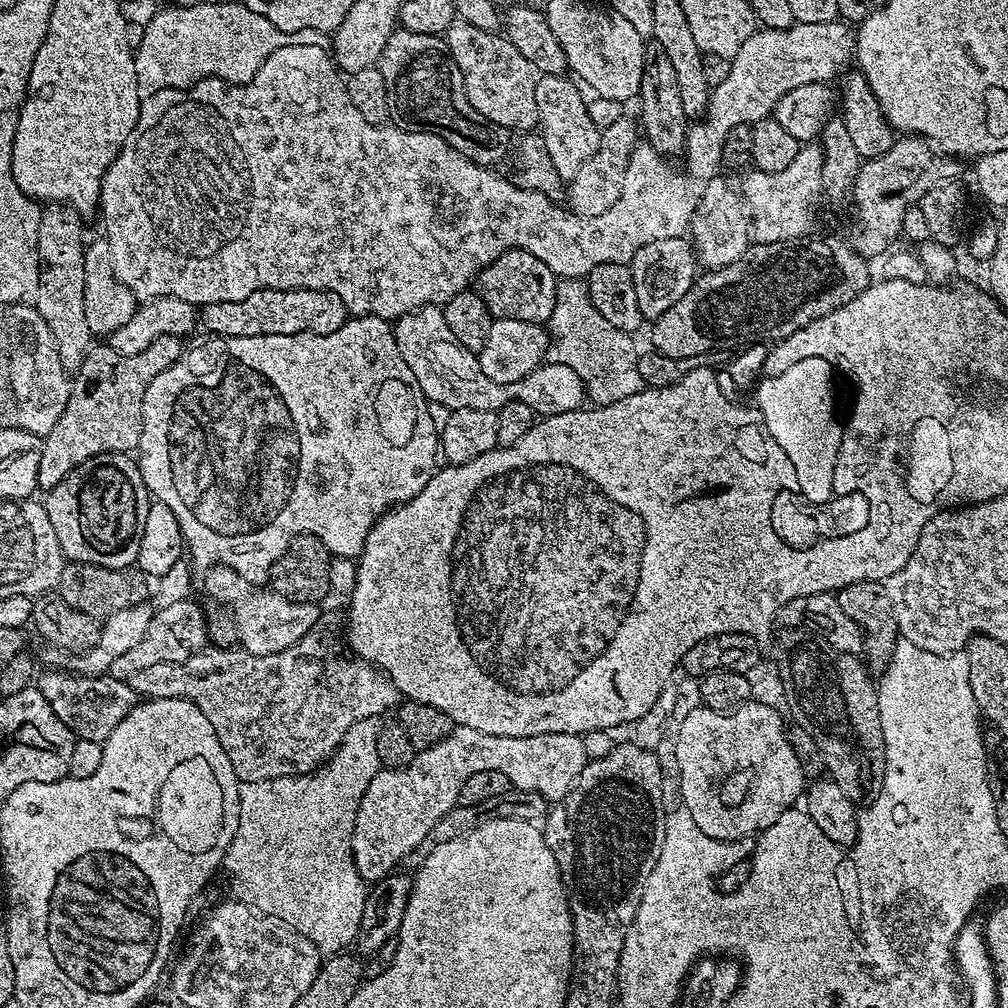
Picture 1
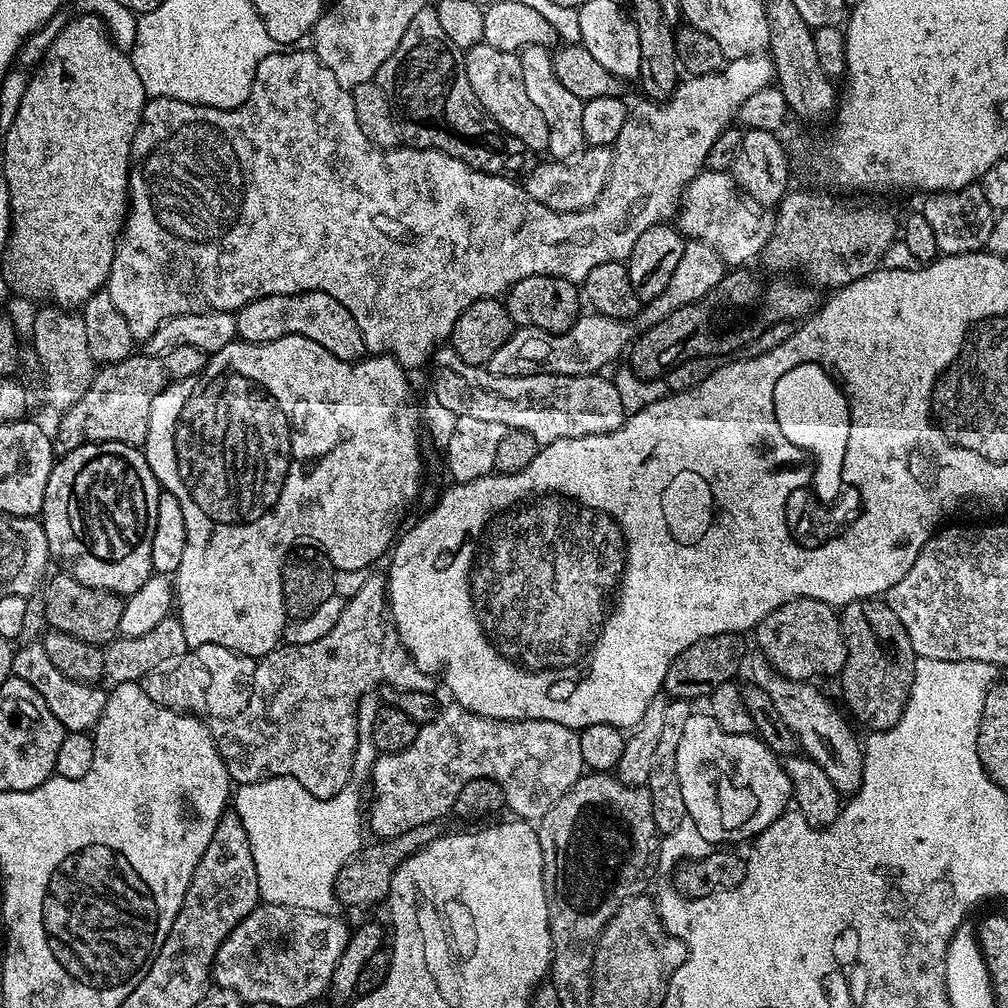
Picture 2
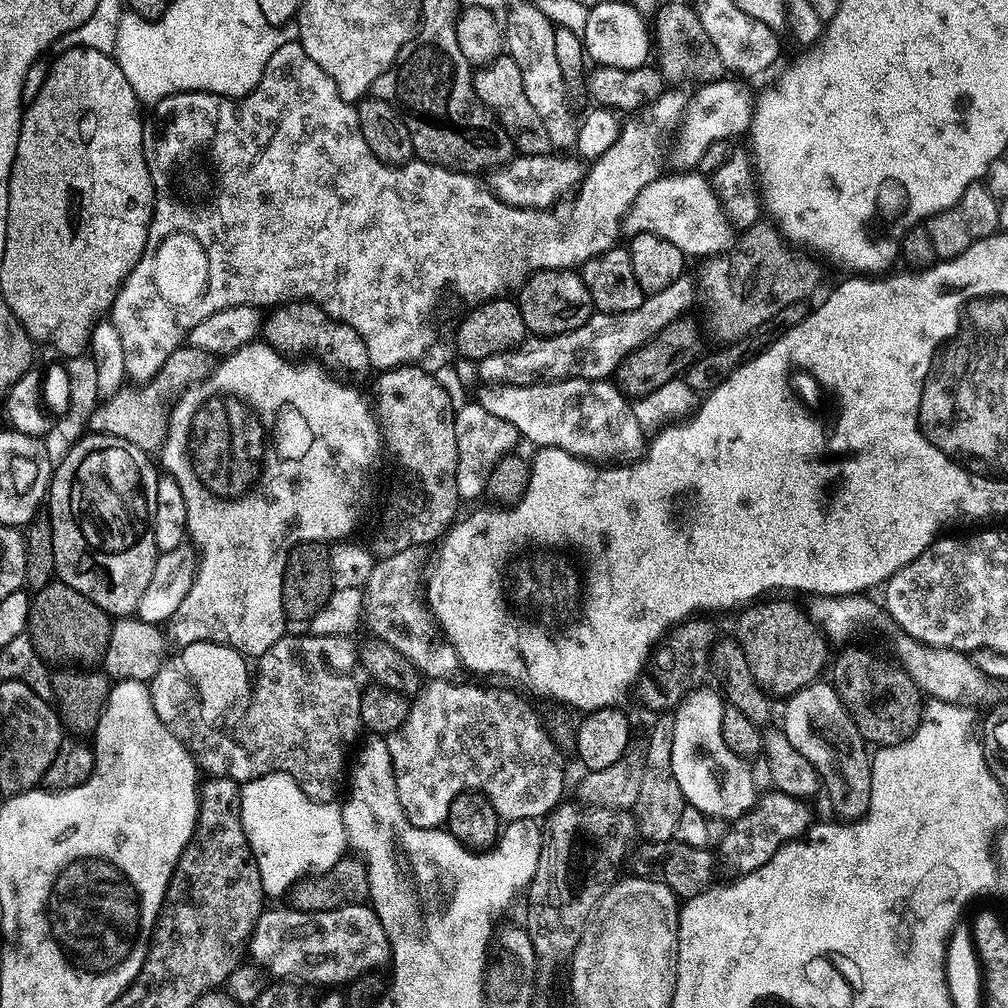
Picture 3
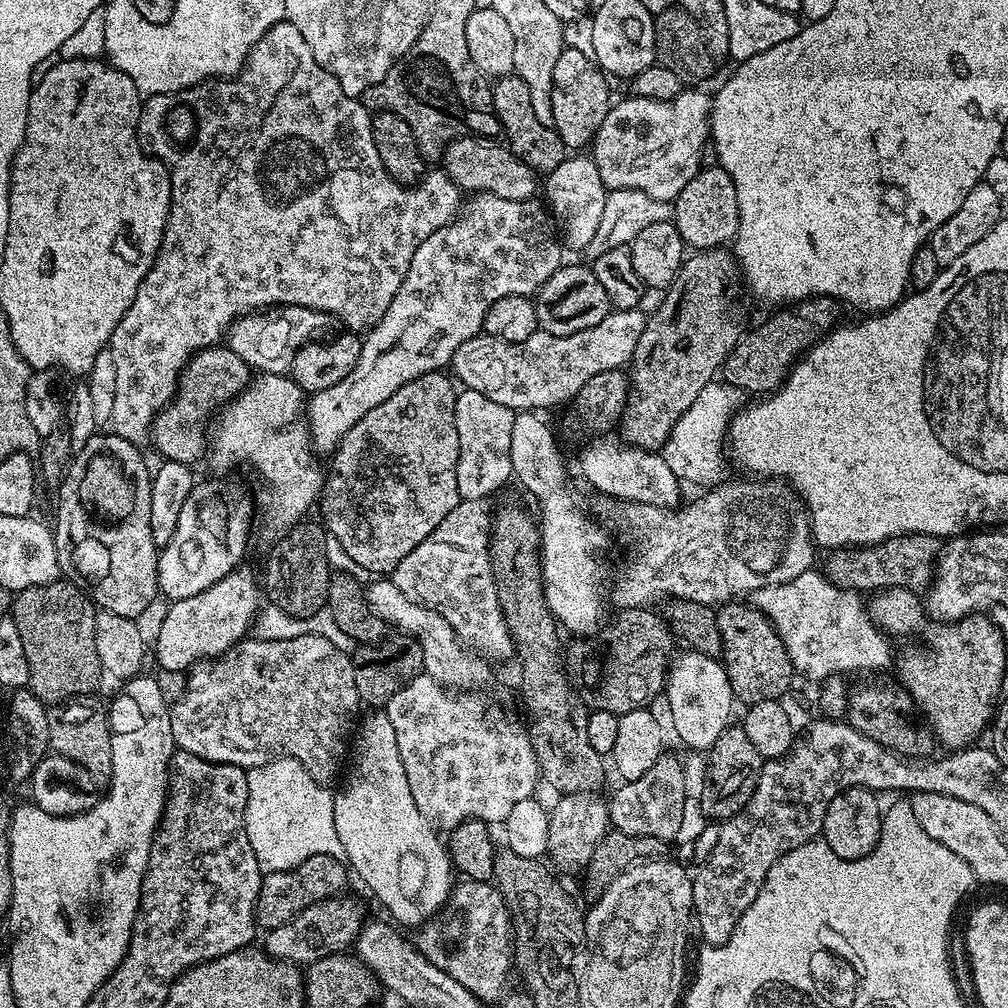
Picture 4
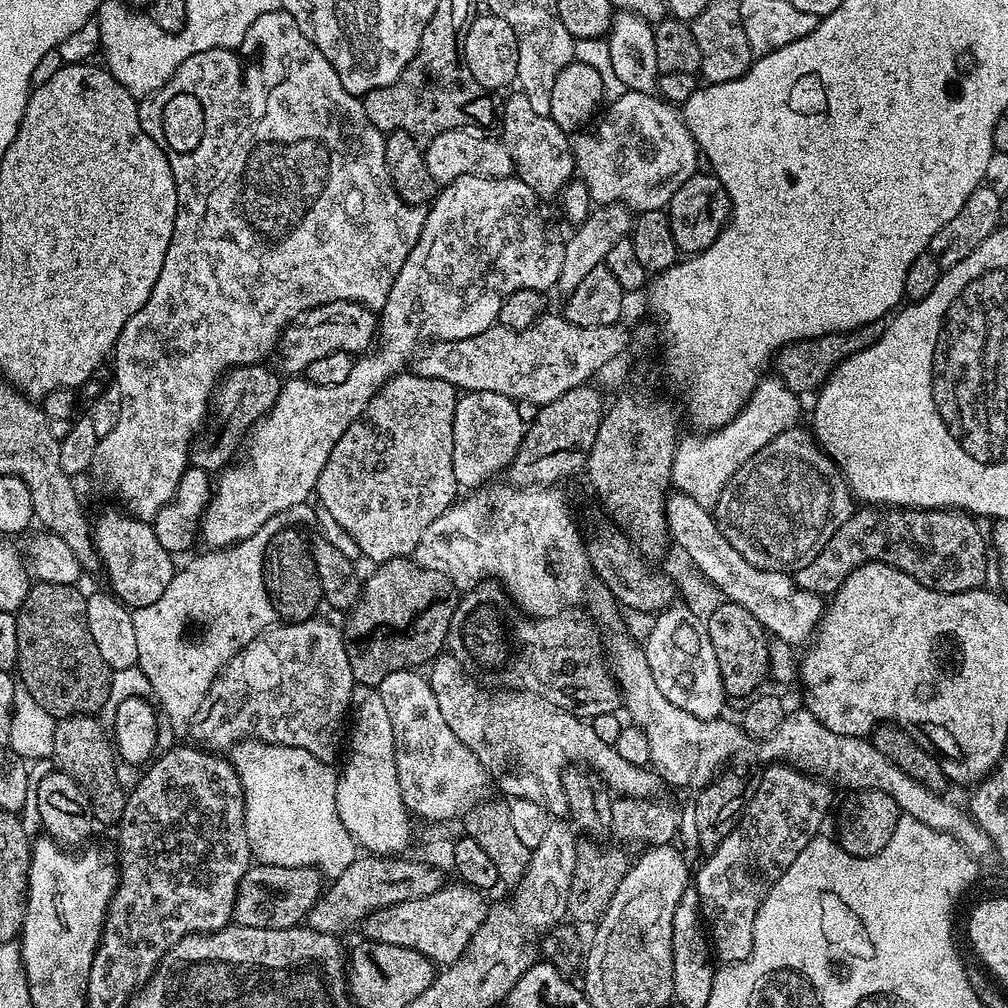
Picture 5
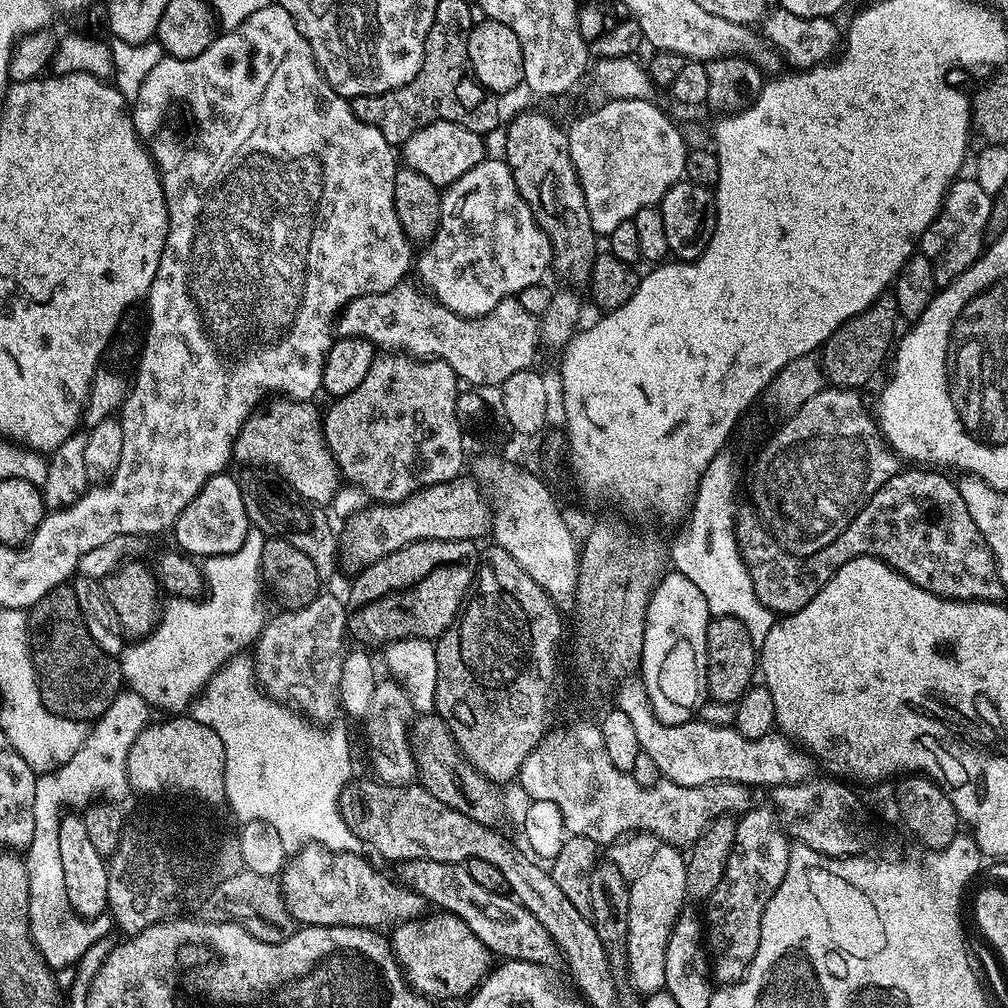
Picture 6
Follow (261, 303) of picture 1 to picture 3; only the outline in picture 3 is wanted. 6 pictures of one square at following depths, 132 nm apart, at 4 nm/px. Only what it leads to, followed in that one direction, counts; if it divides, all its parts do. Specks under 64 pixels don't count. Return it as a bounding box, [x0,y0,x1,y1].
[262,302,373,382]

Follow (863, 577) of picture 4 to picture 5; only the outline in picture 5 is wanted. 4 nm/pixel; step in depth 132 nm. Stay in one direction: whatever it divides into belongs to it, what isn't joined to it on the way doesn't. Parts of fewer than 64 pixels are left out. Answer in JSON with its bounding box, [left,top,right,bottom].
[794,508,989,598]

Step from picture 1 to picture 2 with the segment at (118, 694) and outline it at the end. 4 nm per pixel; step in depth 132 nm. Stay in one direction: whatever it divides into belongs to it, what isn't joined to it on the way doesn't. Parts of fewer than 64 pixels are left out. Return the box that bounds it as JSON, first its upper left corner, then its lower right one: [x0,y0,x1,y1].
[12,643,108,733]

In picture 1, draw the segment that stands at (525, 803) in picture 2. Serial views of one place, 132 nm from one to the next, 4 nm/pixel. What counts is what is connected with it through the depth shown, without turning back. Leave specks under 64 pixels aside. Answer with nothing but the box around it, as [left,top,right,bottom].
[352,727,587,882]

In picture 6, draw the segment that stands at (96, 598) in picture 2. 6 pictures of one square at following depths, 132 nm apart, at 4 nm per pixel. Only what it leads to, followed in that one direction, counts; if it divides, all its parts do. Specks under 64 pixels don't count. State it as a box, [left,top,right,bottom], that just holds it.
[28,583,125,722]

